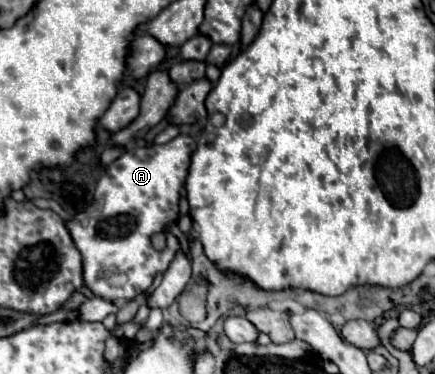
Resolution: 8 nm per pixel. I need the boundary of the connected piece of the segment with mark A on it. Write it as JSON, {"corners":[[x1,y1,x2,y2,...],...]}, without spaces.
{"corners":[[177,135,165,145,125,151,97,181,93,203,65,221,75,247,83,255,83,283,95,297,111,303,131,301,151,289,155,273,169,267,179,249,177,237,167,233,167,245,161,251,151,245,151,237,177,221,179,191,185,185,193,151,195,141,187,135]]}

